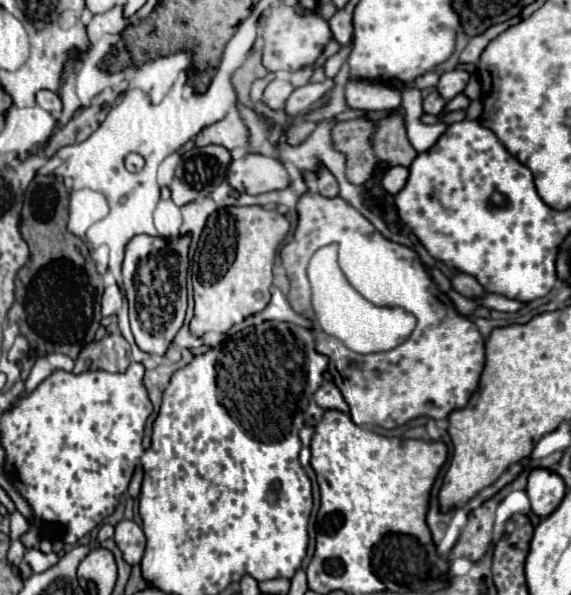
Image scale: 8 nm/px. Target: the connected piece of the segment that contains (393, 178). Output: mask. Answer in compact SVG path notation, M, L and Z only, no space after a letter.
M392 166L386 176L382 178L382 188L388 192L388 194L398 194L404 184L408 180L408 168L404 166Z

